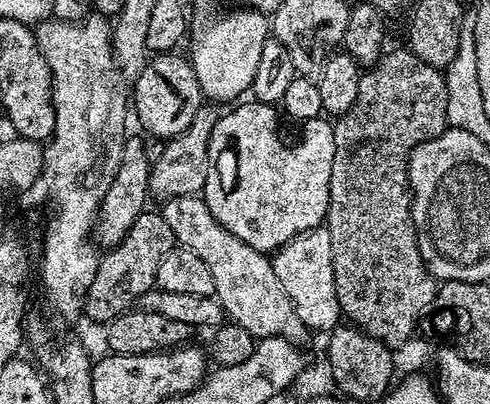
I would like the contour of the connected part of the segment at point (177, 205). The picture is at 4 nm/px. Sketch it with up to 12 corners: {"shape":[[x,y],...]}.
{"shape":[[200,194],[159,213],[203,257],[213,295],[258,340],[298,330],[273,260],[223,229]]}

